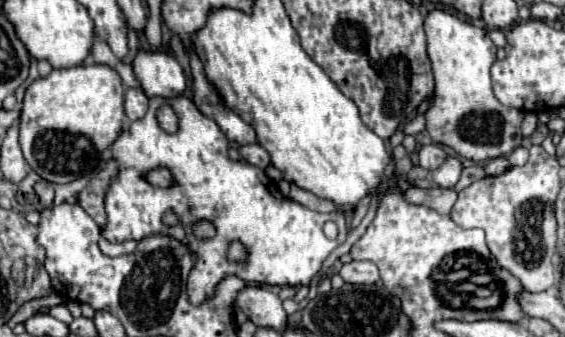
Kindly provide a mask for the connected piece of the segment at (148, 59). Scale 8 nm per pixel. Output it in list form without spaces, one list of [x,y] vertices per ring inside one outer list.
[[[138,50],[132,62],[134,76],[140,82],[144,94],[176,98],[186,88],[186,76],[182,66],[166,52],[160,50]]]

